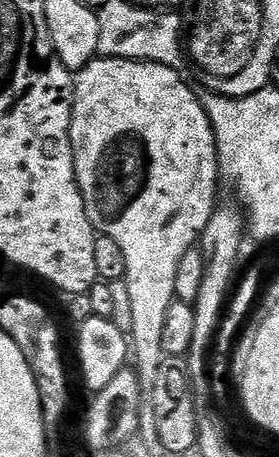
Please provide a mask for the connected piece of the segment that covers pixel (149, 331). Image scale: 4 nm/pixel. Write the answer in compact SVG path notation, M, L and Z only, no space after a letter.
M97 57L86 64L75 76L72 88L72 124L70 125L70 137L72 138L72 156L74 157L74 169L76 180L80 186L80 192L86 205L86 217L90 217L92 228L97 233L110 237L122 249L122 257L126 257L126 273L123 281L129 289L130 308L133 314L133 329L130 334L130 359L134 364L134 370L140 379L140 386L151 389L162 365L166 362L166 356L162 349L162 329L166 322L166 309L170 309L173 299L176 298L174 289L174 277L178 273L180 259L197 246L198 240L203 236L210 217L216 212L218 200L216 200L216 183L218 184L218 164L216 162L216 138L212 132L212 123L208 120L208 114L204 111L201 96L195 95L188 88L185 76L179 71L170 69L166 65L157 63L139 63L136 59L106 59Z

